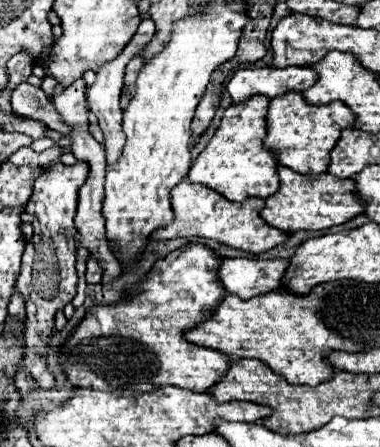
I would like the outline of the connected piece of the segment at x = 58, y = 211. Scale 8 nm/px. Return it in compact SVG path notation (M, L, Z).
M77 162L73 166L55 164L47 168L33 186L33 194L27 202L27 212L35 214L33 220L33 238L25 246L21 274L17 278L17 290L25 298L27 318L25 318L25 358L23 364L27 366L29 374L41 388L53 386L53 374L47 372L45 364L45 350L47 342L55 330L55 312L63 310L67 302L73 300L77 292L77 270L75 270L75 234L77 228L73 224L77 212L77 192L85 184L89 176L89 168L85 162Z

